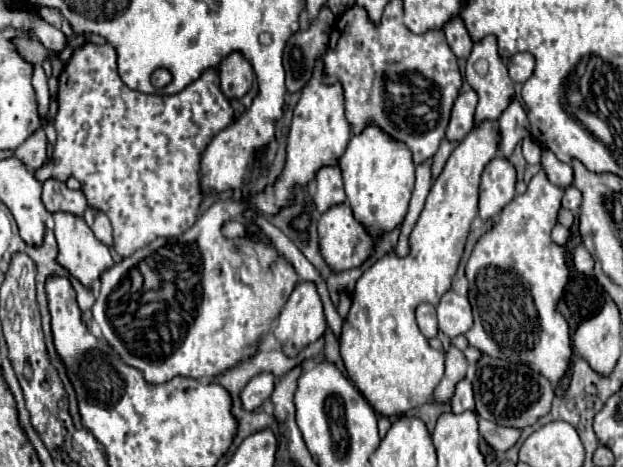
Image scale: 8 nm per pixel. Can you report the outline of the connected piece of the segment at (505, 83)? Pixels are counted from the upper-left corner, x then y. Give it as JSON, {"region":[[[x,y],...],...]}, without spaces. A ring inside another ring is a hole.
{"region":[[[492,35],[486,37],[486,39],[482,39],[480,43],[474,43],[474,49],[472,49],[472,53],[468,57],[468,63],[466,63],[466,81],[470,83],[470,87],[478,95],[478,107],[476,107],[476,115],[474,115],[474,125],[480,125],[484,121],[498,121],[498,117],[510,105],[510,101],[516,95],[516,91],[514,91],[512,79],[508,77],[506,65],[502,63],[502,59],[498,55],[496,39]],[[478,61],[486,61],[486,73],[484,75],[480,75],[478,69],[476,69]]]}

